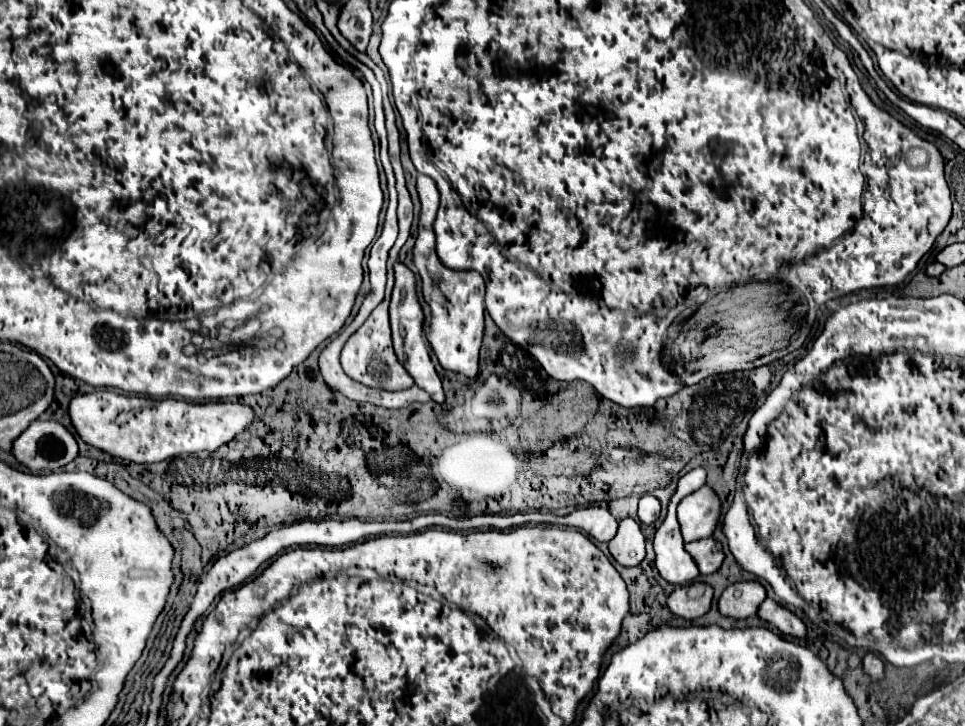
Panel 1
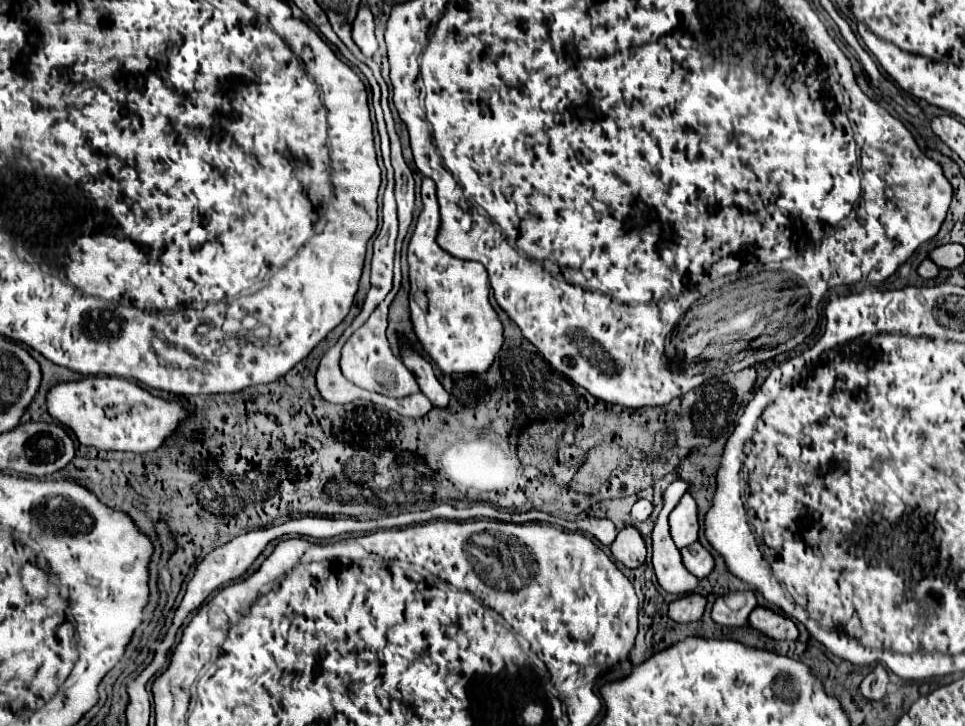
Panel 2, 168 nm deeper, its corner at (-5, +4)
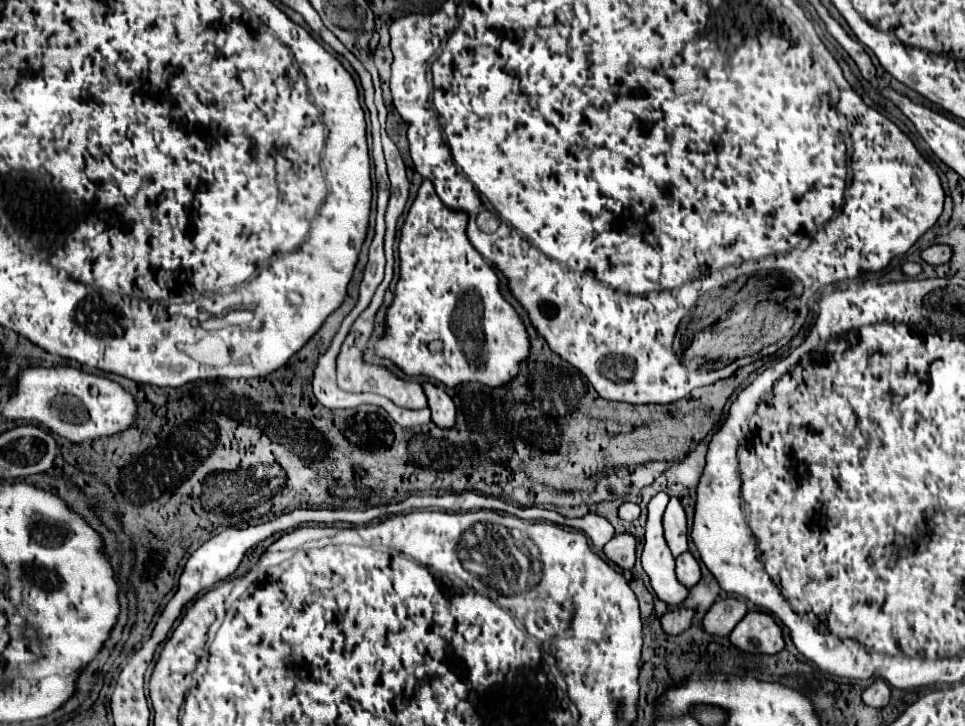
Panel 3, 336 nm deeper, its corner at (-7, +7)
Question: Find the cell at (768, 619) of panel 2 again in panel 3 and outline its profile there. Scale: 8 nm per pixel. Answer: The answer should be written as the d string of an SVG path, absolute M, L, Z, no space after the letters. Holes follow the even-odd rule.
M750 611L728 635L730 643L744 653L776 655L784 649L782 629L774 619L760 611Z

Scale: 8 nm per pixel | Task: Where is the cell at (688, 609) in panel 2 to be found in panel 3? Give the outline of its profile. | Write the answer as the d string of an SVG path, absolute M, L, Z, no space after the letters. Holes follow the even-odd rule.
M676 607L676 609L668 611L668 613L664 613L660 617L664 633L678 635L678 633L686 631L690 627L690 623L692 623L692 615L694 615L694 611L686 609L686 607Z

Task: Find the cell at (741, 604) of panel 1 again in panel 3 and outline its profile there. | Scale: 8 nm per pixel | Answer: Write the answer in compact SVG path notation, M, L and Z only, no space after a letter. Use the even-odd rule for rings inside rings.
M728 599L726 605L724 601L716 601L704 615L702 627L710 635L726 637L744 615L746 615L746 605L742 601Z

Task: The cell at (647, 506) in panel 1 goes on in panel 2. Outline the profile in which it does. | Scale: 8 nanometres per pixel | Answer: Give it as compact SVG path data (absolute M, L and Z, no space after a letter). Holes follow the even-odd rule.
M642 498L642 500L638 500L638 502L632 506L632 520L644 522L644 520L650 518L652 510L654 510L654 504L652 504L650 500L644 500L644 498Z

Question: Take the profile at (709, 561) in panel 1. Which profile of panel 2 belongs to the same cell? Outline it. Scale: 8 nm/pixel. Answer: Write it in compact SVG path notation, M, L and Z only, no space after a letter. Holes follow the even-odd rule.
M694 542L694 544L686 546L686 548L682 548L680 552L682 552L684 566L692 574L696 574L698 578L706 578L714 570L716 560L714 560L714 556L700 542Z

